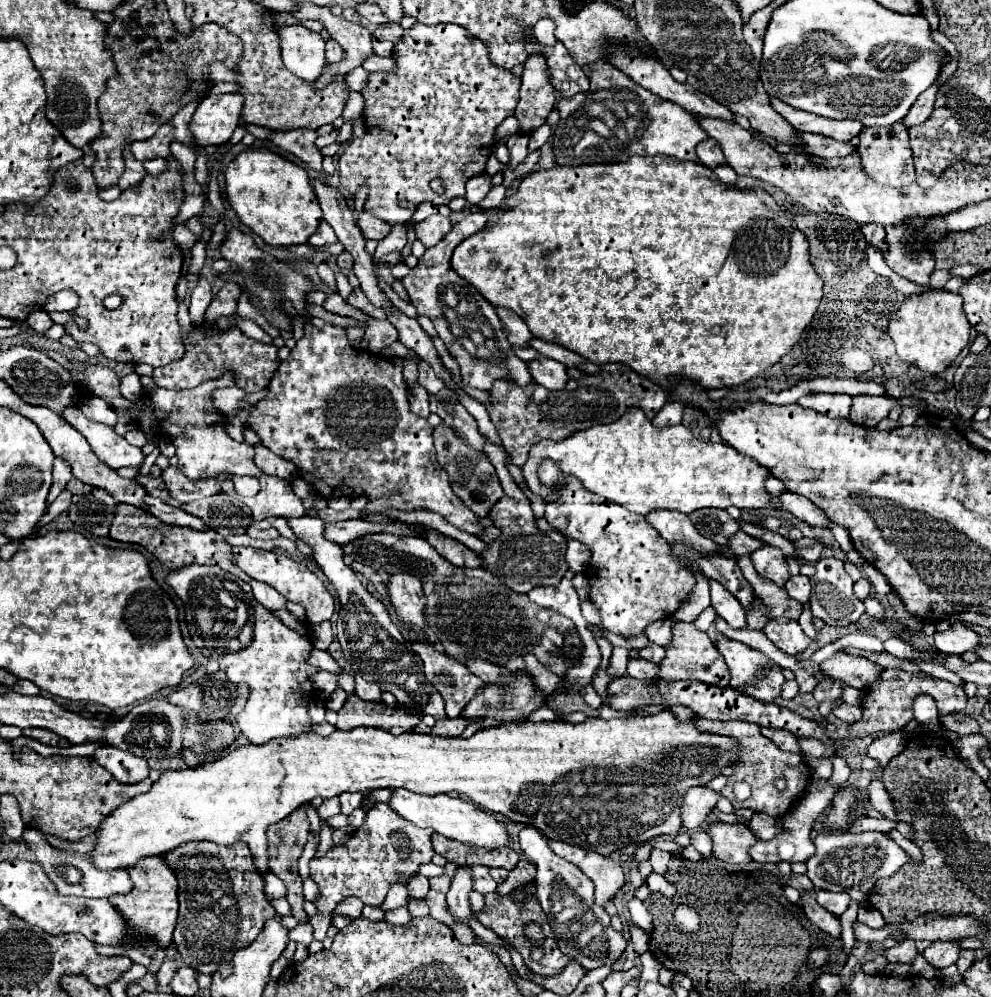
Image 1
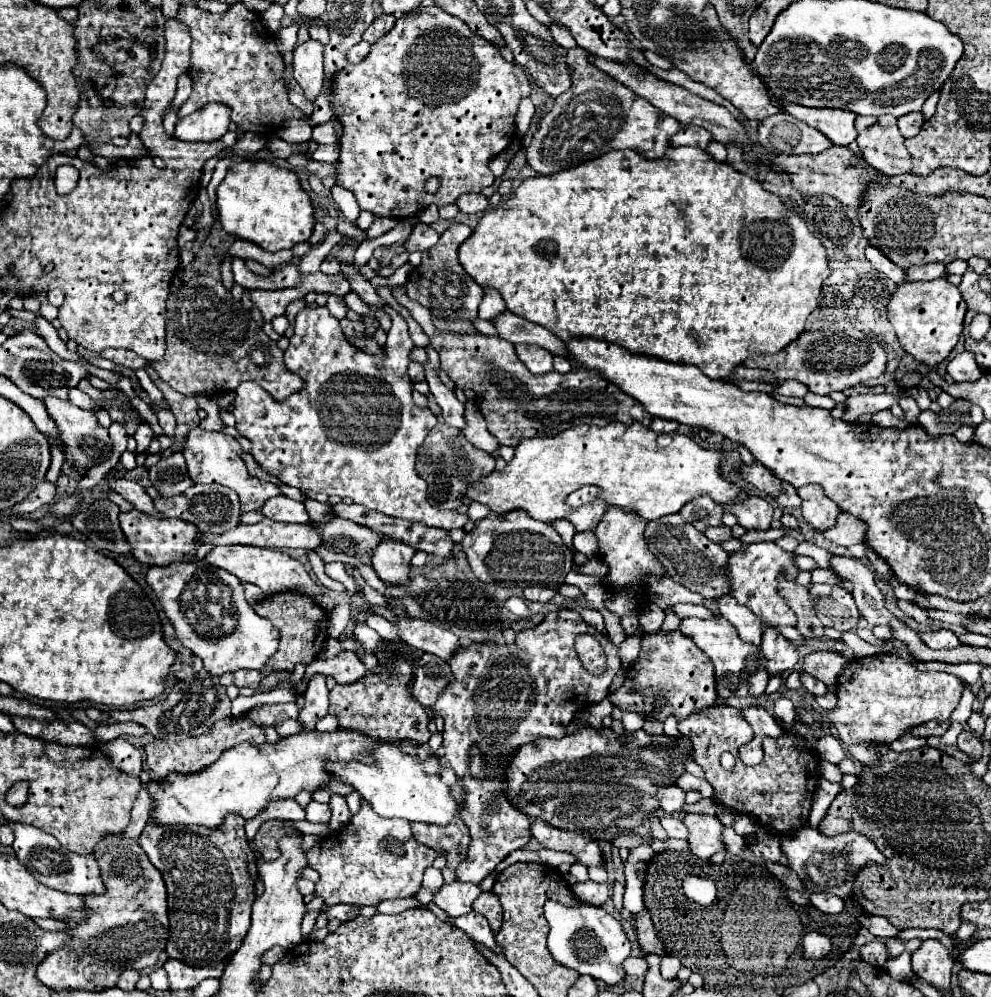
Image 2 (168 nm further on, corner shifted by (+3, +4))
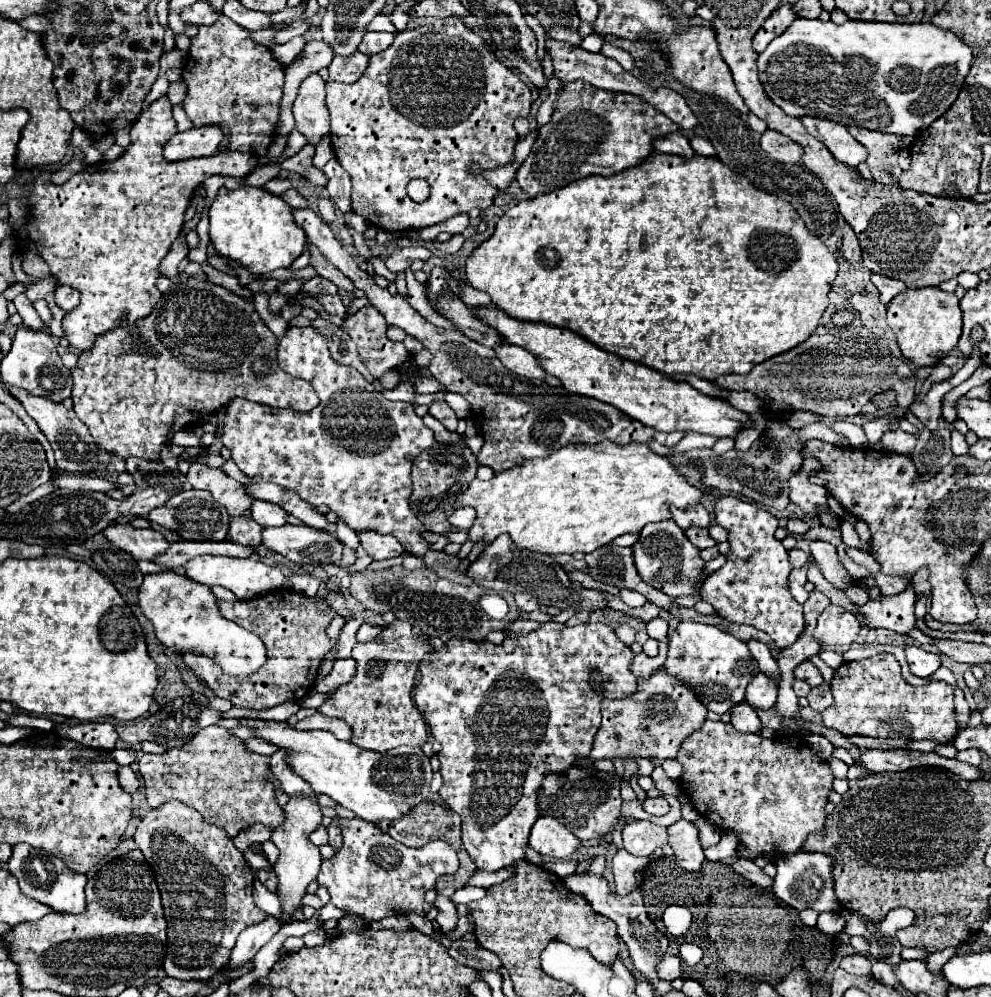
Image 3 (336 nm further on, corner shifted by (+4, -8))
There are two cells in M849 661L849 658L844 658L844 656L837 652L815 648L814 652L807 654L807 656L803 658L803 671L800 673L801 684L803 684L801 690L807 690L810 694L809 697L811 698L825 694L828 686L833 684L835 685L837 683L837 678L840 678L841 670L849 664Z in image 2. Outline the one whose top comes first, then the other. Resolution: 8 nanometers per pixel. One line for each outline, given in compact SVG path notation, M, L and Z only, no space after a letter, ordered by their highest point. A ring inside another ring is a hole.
M815 648L814 652L803 658L802 669L826 686L831 686L837 683L841 670L849 664L849 661L849 658L844 658L837 652Z
M802 671L800 675L801 684L803 684L801 690L807 690L810 694L809 697L813 698L815 696L821 696L827 692L828 686L817 680L817 678L811 676L811 674Z

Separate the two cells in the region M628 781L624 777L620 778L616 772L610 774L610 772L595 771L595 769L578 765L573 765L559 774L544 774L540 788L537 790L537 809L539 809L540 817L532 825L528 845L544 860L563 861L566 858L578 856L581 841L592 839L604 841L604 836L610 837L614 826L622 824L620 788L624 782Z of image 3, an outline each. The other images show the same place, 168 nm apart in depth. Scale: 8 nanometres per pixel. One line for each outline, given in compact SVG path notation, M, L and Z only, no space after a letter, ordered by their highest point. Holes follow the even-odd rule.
M573 765L565 772L544 774L537 790L537 809L540 816L557 819L580 841L610 837L614 826L622 824L620 788L629 780L620 778L616 772L595 771L592 768Z
M540 816L532 825L528 845L544 860L563 861L578 856L581 841L557 819Z

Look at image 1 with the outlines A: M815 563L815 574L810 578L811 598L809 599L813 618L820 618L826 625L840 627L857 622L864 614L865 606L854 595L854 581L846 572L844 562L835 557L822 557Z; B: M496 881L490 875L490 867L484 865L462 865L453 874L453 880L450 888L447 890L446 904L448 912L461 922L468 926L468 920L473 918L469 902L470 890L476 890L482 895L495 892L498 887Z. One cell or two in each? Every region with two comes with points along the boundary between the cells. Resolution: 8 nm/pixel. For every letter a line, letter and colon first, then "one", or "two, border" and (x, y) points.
A: one
B: two, border (459, 869), (465, 869), (472, 876), (473, 888)

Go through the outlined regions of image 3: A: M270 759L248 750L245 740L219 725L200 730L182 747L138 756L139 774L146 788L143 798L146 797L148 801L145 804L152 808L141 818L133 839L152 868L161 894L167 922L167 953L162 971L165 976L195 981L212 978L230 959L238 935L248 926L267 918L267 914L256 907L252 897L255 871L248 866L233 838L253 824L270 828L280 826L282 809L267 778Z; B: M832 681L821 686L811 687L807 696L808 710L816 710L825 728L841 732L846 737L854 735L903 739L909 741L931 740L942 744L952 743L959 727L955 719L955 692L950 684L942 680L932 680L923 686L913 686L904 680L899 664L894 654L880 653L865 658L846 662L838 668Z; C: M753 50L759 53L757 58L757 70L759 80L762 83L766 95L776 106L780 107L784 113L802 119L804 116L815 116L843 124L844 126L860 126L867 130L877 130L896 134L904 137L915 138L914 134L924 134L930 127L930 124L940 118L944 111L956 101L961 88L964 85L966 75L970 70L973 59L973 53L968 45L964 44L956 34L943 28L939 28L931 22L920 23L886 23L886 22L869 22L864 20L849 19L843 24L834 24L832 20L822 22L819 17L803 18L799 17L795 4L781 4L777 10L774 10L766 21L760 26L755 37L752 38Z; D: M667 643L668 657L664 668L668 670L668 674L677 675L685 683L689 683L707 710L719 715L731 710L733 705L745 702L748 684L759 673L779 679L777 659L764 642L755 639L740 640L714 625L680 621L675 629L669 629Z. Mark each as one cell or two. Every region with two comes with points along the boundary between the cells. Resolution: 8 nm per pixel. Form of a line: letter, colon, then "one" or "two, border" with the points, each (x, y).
A: two, border (152, 808), (172, 798), (177, 799), (195, 809), (206, 821), (219, 825), (232, 839)
B: two, border (829, 684), (833, 703), (829, 708), (818, 714)
C: two, border (799, 17), (779, 34), (759, 53)
D: two, border (745, 641), (748, 654), (755, 661), (760, 672)

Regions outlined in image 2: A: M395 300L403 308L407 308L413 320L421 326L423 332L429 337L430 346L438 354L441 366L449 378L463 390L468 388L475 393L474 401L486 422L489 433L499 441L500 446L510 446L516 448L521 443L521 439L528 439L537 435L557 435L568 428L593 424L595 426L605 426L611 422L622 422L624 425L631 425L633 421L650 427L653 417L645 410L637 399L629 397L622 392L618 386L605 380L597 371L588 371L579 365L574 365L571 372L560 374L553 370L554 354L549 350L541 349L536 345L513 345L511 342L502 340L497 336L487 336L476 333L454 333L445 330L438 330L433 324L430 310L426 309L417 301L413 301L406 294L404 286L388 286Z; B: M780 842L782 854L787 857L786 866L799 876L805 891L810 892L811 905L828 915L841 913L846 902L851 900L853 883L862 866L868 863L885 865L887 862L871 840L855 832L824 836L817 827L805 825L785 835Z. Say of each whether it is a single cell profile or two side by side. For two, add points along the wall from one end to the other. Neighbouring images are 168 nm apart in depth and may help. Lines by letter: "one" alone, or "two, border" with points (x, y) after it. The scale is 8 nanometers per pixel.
A: two, border (514, 345), (516, 355), (532, 373), (547, 373), (552, 370)
B: two, border (810, 893), (816, 890), (826, 890), (837, 895), (845, 902)

